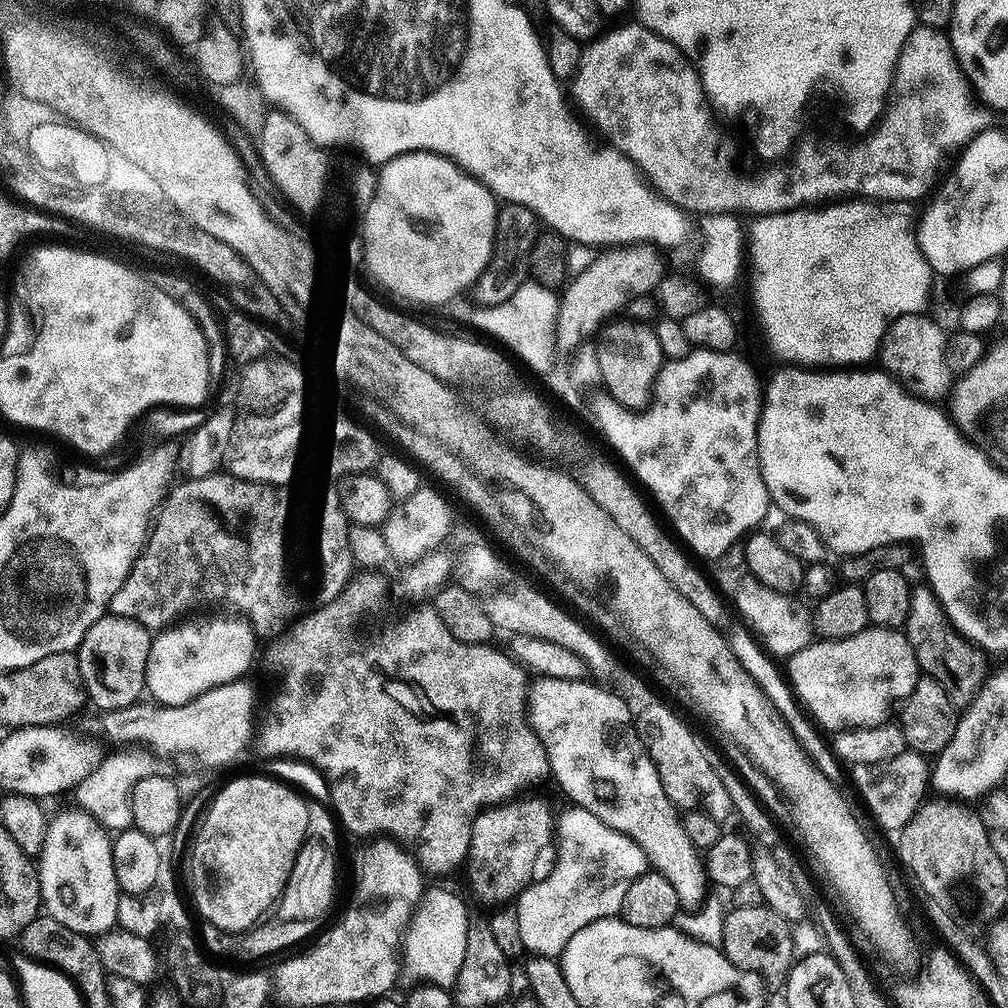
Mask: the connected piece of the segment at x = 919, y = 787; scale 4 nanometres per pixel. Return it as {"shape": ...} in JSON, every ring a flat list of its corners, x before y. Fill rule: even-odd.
{"shape":[[905,750,898,754,898,758,890,758,886,762,854,764,851,765,850,772,869,814,876,819,877,826,892,834,899,833,901,828,911,822,914,814,925,803,924,795,930,792,930,760,922,752]]}

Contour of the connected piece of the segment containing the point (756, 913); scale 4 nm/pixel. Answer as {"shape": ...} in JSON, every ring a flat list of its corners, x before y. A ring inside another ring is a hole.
{"shape":[[764,904,741,908,732,906,724,913,722,942,719,947,724,957,734,962,734,966,762,977,769,993,779,993,788,981,788,971,792,969,797,955,796,944,792,941,792,928,793,925,784,920,782,914,770,910]]}

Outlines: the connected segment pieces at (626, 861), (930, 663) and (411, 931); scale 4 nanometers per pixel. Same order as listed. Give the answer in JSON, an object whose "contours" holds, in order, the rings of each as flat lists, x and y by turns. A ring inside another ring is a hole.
{"contours":[[[561,819,552,873,545,880,537,879,529,884,515,901,522,942,531,955,559,957,566,942,570,942,582,926,615,917,622,906,622,898,626,898,626,890,649,871,648,859,638,842,605,824,597,829,595,832,592,828,580,828,576,820],[595,836,600,852,587,844,587,840]],[[927,586,913,587,910,614,903,631,908,637,910,646,914,646,914,654,918,658,921,673,927,679,938,682,942,690,946,690,949,700,957,709,964,710,980,695,990,675,990,667,985,653,967,638,960,635,948,620,944,607]],[[429,887,404,935,402,964,407,975,409,972,410,975,420,979,417,981,435,984,437,988,455,989,456,979,459,978,466,958,469,915,470,909,464,905,462,897,455,896,444,888]]]}

